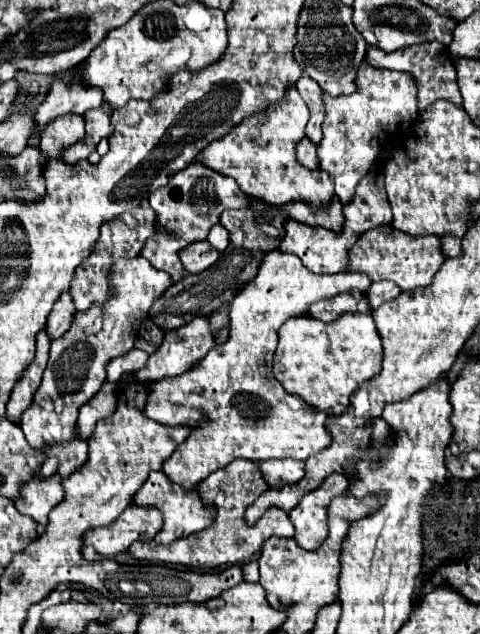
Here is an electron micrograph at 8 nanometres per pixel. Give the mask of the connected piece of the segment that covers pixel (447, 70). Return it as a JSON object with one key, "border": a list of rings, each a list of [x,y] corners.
{"border":[[[424,42],[424,44],[416,44],[416,46],[404,46],[400,50],[394,50],[392,54],[388,54],[380,48],[368,46],[364,60],[370,66],[380,68],[380,70],[386,68],[386,70],[398,70],[398,72],[412,74],[416,88],[418,88],[418,112],[420,114],[436,100],[448,100],[448,102],[456,102],[456,106],[462,106],[460,90],[456,86],[456,68],[452,66],[448,48],[440,46],[440,42]]]}

